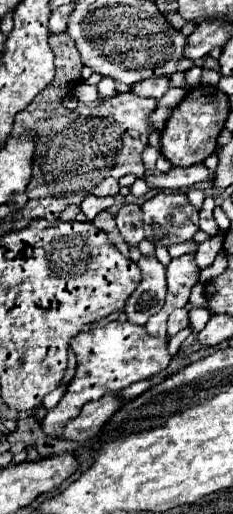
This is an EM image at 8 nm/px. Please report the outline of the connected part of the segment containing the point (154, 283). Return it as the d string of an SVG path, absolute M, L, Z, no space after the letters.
M141 257L137 267L143 279L125 301L125 315L129 323L145 325L151 315L159 313L165 301L165 265L161 265L157 257Z

